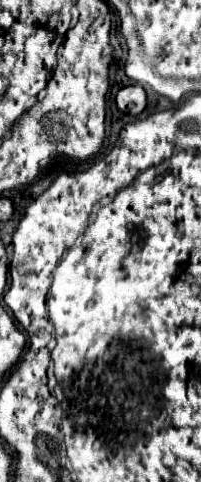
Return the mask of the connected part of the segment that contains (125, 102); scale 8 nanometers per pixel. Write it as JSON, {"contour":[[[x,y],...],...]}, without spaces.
{"contour":[[[127,85],[117,93],[117,107],[127,115],[139,115],[147,107],[147,95],[139,85]]]}

